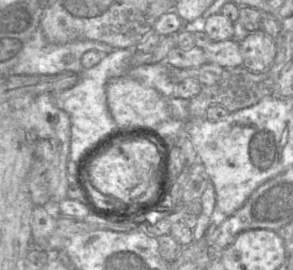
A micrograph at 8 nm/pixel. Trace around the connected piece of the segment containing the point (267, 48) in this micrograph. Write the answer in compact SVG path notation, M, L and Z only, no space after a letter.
M263 31L249 33L239 42L242 65L253 72L263 72L271 66L276 55L273 38Z

